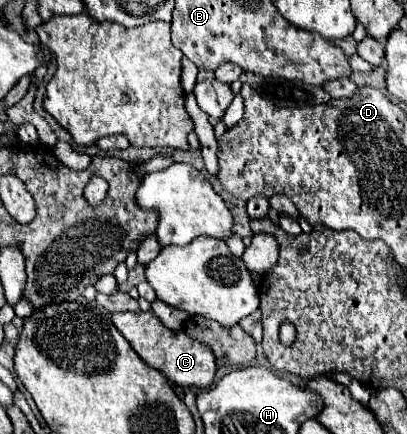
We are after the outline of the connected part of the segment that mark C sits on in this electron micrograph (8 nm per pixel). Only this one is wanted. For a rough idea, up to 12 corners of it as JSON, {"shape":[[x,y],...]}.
{"shape":[[149,313],[111,321],[171,383],[205,389],[213,353]]}

